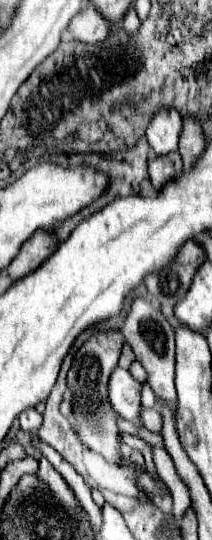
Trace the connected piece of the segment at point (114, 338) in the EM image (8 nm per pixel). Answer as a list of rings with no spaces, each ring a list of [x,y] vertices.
[[[98,332],[88,338],[88,342],[76,352],[72,366],[66,376],[66,384],[72,392],[72,412],[76,420],[76,436],[78,440],[102,454],[110,464],[118,466],[118,460],[122,460],[124,454],[124,444],[122,444],[122,432],[118,428],[118,414],[110,408],[108,400],[108,382],[110,382],[110,372],[114,370],[114,358],[118,366],[120,358],[120,348],[122,348],[122,334],[120,332]]]

